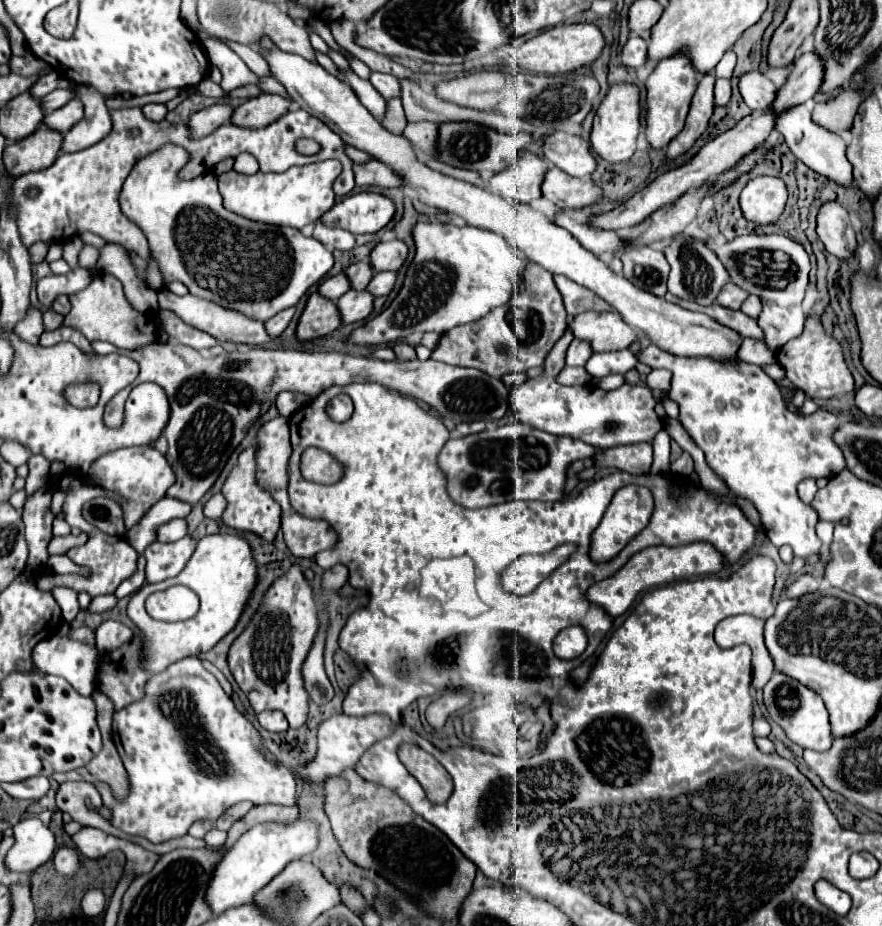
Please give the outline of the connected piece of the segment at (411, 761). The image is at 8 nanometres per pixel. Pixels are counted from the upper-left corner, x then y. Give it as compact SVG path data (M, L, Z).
M402 744L398 748L398 758L406 766L406 770L420 782L430 802L442 804L450 798L452 778L444 770L444 766L434 760L434 756L430 756L416 744Z

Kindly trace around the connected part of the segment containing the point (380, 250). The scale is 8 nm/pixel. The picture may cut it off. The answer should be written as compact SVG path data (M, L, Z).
M392 240L392 242L380 242L374 246L370 254L370 264L376 272L382 270L400 270L402 264L408 258L408 246L402 240Z

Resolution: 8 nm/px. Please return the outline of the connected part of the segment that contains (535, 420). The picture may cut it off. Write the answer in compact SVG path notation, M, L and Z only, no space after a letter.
M566 330L548 354L544 362L544 374L540 378L528 378L524 384L512 390L510 402L516 408L516 418L532 428L556 436L578 438L596 448L652 442L654 436L664 428L664 424L654 412L656 400L648 386L624 384L616 390L604 392L594 386L560 386L556 382L556 376L564 366L564 352L570 342L572 334L570 330Z

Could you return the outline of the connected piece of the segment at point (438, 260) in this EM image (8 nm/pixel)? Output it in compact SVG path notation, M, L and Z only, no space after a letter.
M416 224L416 256L406 272L406 280L392 304L370 322L352 332L348 342L384 344L404 340L414 332L444 334L454 326L484 318L492 308L508 304L522 288L526 260L498 234L474 226Z

